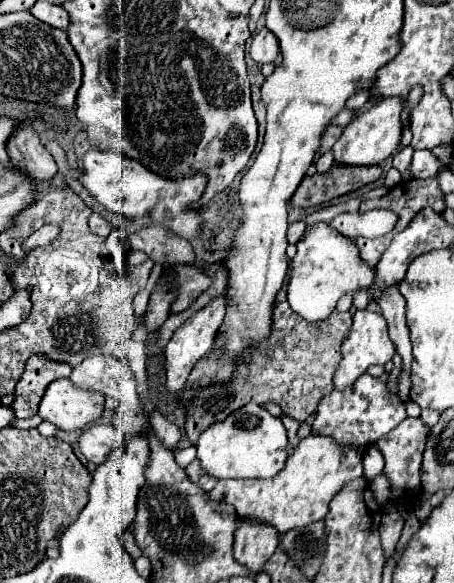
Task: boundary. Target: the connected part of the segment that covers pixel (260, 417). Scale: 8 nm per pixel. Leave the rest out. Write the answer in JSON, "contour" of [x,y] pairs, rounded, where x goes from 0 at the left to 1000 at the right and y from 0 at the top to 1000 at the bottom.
{"contour":[[[562,691],[522,702],[518,708],[509,708],[509,715],[500,715],[500,722],[465,729],[465,736],[447,739],[434,756],[434,784],[443,787],[443,801],[478,822],[606,818],[628,801],[632,780],[637,756],[619,719],[593,712],[579,698]]]}

